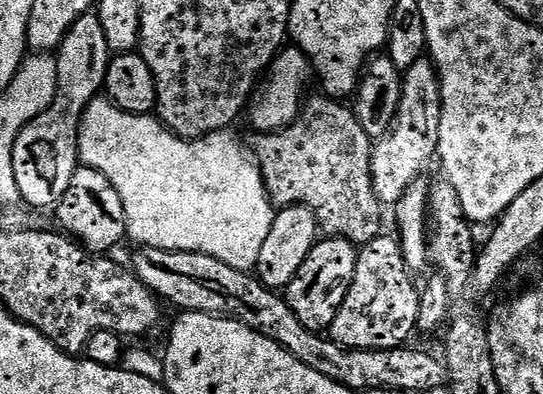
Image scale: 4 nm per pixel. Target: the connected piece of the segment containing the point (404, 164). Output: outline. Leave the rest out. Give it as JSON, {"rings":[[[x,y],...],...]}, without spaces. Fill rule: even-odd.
{"rings":[[[424,56],[417,60],[409,69],[402,71],[403,87],[401,88],[401,100],[397,108],[395,124],[391,127],[390,134],[378,139],[371,151],[371,175],[373,176],[373,188],[375,195],[384,207],[394,207],[395,203],[405,196],[405,192],[414,182],[424,177],[423,169],[436,157],[439,148],[439,133],[441,132],[441,84],[439,73],[435,70],[435,64],[430,57]]]}

